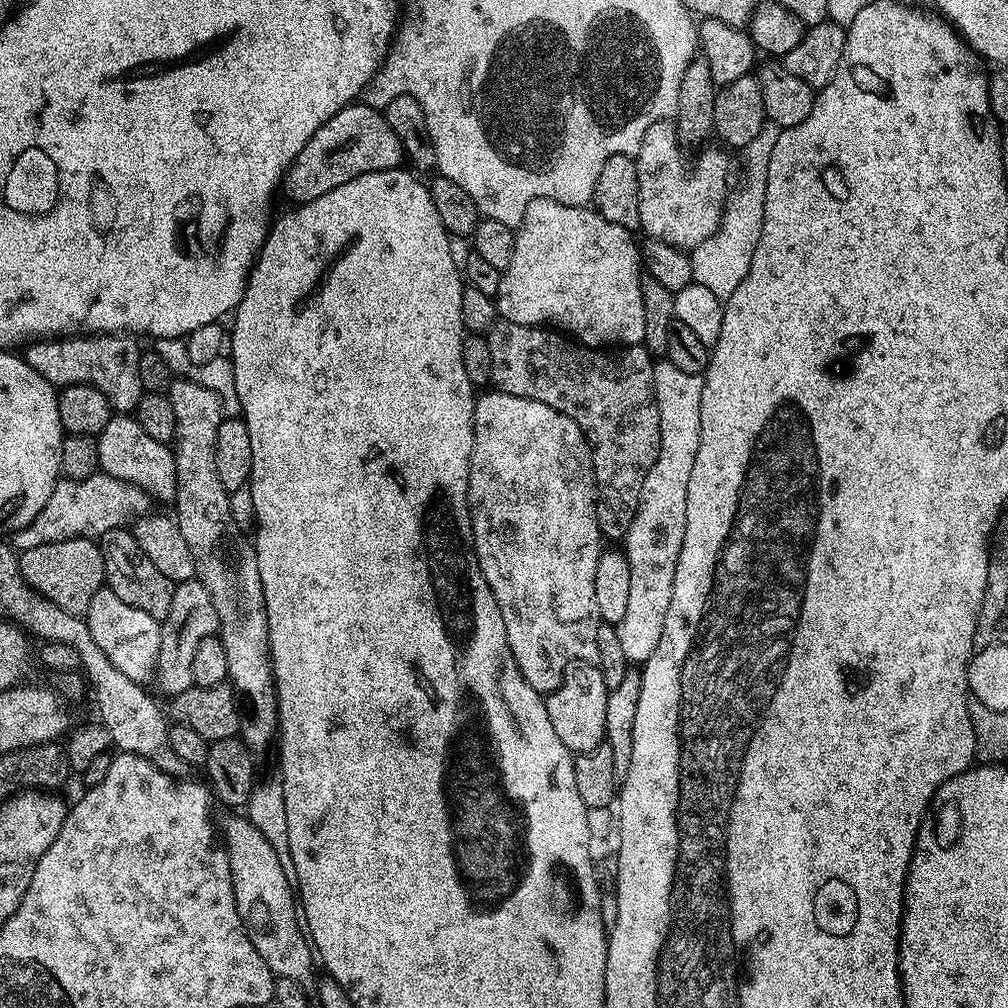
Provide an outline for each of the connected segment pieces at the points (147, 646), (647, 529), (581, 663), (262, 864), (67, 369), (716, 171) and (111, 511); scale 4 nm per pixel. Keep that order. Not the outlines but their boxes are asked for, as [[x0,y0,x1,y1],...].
[[87,586,161,681],[615,362,703,662],[544,660,609,754],[218,814,318,986],[26,334,145,414],[634,120,726,250],[10,470,137,553]]

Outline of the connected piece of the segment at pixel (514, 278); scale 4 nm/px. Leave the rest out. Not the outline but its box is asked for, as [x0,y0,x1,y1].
[494,198,646,346]

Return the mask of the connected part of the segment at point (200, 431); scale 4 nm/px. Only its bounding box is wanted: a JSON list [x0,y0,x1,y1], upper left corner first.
[167,379,280,753]

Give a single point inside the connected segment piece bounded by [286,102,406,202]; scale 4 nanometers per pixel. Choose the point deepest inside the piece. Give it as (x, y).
(358, 140)

